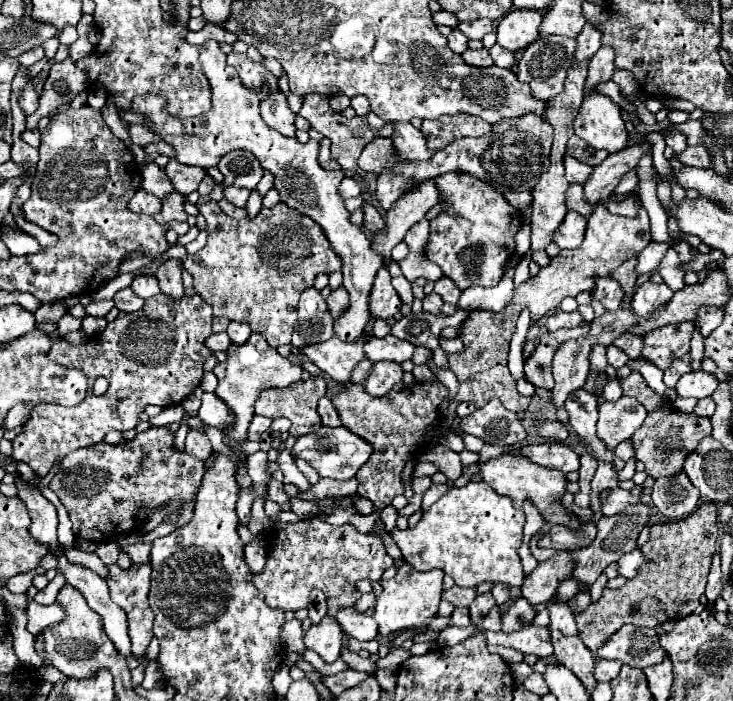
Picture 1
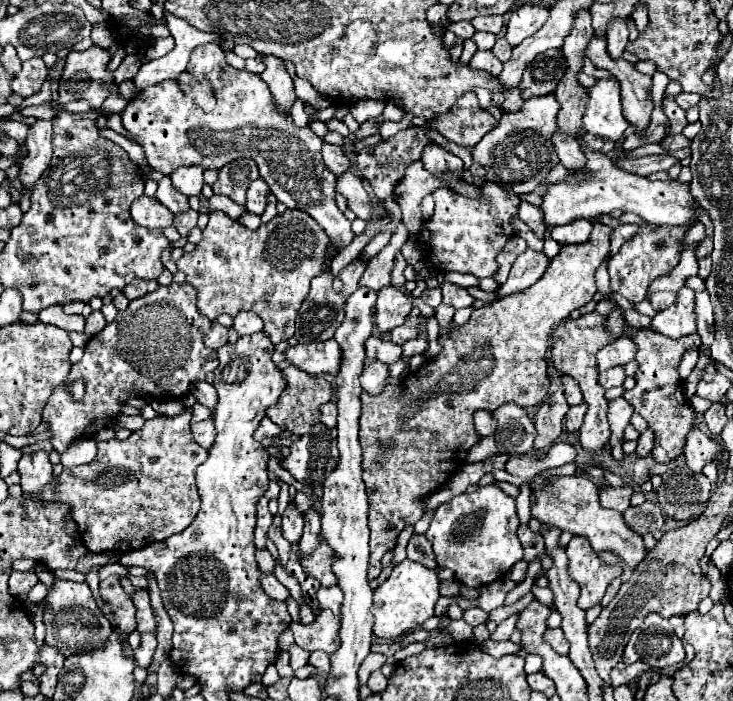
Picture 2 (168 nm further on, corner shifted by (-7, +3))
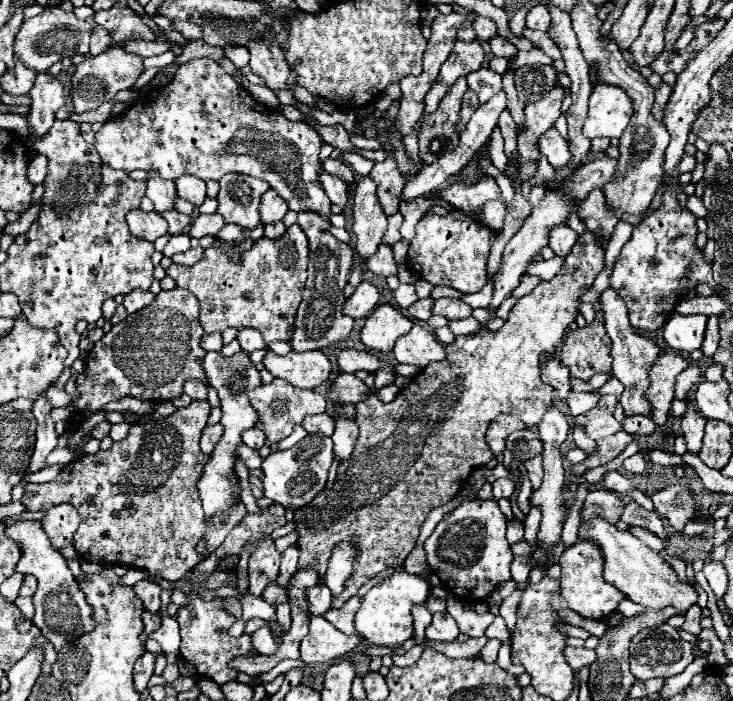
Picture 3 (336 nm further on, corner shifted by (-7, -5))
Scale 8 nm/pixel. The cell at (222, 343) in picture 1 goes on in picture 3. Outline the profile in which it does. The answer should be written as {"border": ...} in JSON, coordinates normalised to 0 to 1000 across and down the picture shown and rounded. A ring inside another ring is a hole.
{"border":[[[297,474],[278,476],[276,479],[276,496],[278,499],[300,499],[303,496],[303,479]]]}

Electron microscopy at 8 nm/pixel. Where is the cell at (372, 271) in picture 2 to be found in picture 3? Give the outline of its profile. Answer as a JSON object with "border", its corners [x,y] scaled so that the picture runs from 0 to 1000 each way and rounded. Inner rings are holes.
{"border":[[[491,402],[486,417],[472,428],[469,439],[467,439],[467,448],[488,456],[488,454],[499,454],[510,439],[513,439],[513,431],[516,431],[518,419],[513,414],[513,408],[508,408],[505,402]]]}

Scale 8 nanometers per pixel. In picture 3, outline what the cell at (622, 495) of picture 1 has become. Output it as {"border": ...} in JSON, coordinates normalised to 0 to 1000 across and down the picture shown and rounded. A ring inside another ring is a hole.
{"border":[[[810,699],[802,702],[797,722],[791,728],[791,739],[810,739],[810,733],[821,733],[827,745],[840,748],[846,742],[846,733],[851,728],[851,716],[832,699]]]}

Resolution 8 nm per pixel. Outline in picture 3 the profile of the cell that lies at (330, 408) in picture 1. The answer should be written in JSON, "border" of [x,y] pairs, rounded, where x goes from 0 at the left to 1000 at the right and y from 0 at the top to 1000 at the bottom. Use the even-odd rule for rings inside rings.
{"border":[[[431,591],[423,596],[412,599],[412,611],[423,619],[442,619],[442,622],[453,622],[456,616],[456,596],[450,591]]]}

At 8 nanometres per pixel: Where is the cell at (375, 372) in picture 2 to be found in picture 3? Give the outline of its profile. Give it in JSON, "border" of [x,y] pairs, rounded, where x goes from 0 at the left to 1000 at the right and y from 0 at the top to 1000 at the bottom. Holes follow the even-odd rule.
{"border":[[[464,534],[450,556],[445,559],[450,573],[467,573],[467,576],[486,576],[499,568],[499,548],[488,542],[483,534]]]}

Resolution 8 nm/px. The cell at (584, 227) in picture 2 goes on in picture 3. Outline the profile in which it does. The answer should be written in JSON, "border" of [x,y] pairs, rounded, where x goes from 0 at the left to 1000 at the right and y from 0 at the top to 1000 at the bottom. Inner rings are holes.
{"border":[[[756,322],[756,328],[750,328],[750,340],[748,340],[748,351],[756,357],[759,365],[775,365],[783,345],[789,342],[789,334],[775,325],[775,322]]]}

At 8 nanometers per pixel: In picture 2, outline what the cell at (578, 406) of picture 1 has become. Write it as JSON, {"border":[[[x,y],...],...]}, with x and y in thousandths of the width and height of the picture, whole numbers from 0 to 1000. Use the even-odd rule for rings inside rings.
{"border":[[[767,536],[767,548],[769,548],[769,556],[772,556],[772,571],[775,571],[775,576],[780,579],[780,576],[794,576],[797,573],[797,568],[794,568],[794,556],[791,556],[791,551],[789,551],[789,545],[783,545],[783,539],[778,539],[778,536]]]}

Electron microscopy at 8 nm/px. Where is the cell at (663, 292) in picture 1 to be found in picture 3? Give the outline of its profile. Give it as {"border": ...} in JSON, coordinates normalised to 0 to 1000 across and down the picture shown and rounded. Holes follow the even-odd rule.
{"border":[[[917,445],[911,459],[906,462],[906,485],[917,499],[941,505],[944,499],[952,499],[960,485],[966,454],[952,451],[928,451],[925,445]]]}

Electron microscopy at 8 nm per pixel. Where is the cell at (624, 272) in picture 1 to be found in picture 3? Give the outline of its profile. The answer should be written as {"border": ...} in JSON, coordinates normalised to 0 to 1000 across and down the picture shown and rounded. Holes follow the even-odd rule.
{"border":[[[808,271],[797,288],[794,288],[794,311],[797,322],[802,328],[821,328],[824,337],[832,342],[838,322],[843,320],[843,311],[835,305],[835,300],[829,300],[827,285],[821,271]]]}

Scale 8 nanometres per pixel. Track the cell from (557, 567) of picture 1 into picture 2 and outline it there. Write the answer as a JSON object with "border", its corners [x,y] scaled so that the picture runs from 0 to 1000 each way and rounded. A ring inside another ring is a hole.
{"border":[[[780,765],[772,779],[772,793],[778,802],[778,825],[791,836],[789,866],[801,870],[810,862],[819,862],[829,833],[849,819],[849,807],[824,805],[808,785],[802,767],[794,765]]]}

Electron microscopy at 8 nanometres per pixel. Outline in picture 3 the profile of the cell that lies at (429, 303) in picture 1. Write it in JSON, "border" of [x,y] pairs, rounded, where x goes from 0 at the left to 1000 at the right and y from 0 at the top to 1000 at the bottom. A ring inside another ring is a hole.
{"border":[[[578,425],[578,428],[568,428],[559,439],[557,439],[557,445],[559,445],[559,451],[562,454],[568,454],[570,459],[581,459],[584,454],[587,454],[587,439],[589,439],[589,425]]]}

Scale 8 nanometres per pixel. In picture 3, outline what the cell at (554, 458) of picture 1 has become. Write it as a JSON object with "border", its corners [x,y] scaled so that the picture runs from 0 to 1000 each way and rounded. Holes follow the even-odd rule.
{"border":[[[682,682],[682,685],[677,685],[677,688],[671,690],[671,713],[698,710],[701,696],[704,696],[704,690],[701,690],[701,685],[696,685],[696,682]]]}

